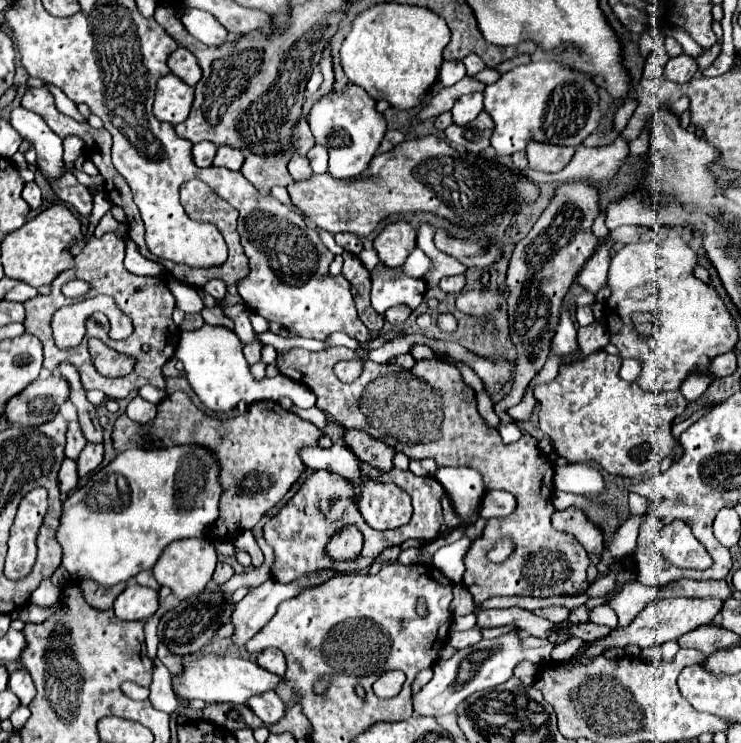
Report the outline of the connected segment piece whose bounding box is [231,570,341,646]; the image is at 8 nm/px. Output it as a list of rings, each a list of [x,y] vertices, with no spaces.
[[[317,570],[317,572],[313,572],[313,574],[303,574],[301,578],[289,582],[289,584],[281,584],[281,582],[275,582],[275,580],[267,580],[265,584],[253,588],[253,590],[237,604],[237,608],[235,608],[235,612],[233,612],[233,618],[231,618],[231,622],[235,624],[235,634],[233,634],[235,644],[237,644],[237,646],[243,646],[243,644],[247,642],[247,638],[253,638],[253,636],[275,616],[277,606],[279,606],[281,602],[285,602],[285,600],[289,600],[289,598],[295,598],[295,596],[297,596],[299,592],[303,592],[303,590],[321,586],[323,582],[331,580],[333,576],[341,576],[341,572],[337,572],[337,570]]]

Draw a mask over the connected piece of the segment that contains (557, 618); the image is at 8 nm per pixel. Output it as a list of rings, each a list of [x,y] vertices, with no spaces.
[[[543,608],[543,610],[535,610],[533,614],[541,616],[541,618],[547,618],[549,622],[563,622],[567,616],[569,616],[569,610],[567,608]]]

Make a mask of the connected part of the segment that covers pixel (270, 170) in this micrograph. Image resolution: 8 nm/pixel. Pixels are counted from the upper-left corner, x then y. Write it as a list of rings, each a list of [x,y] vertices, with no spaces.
[[[289,154],[269,158],[269,156],[247,156],[241,174],[263,194],[267,194],[273,186],[287,186],[293,182],[291,174],[287,172]]]

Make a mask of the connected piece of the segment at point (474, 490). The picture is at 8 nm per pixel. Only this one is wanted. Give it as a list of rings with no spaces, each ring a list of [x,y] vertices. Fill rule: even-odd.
[[[461,466],[461,468],[439,468],[435,472],[435,478],[447,490],[453,506],[457,506],[457,512],[461,514],[461,518],[465,518],[465,524],[475,522],[479,504],[485,494],[481,474],[477,474],[477,470]]]

